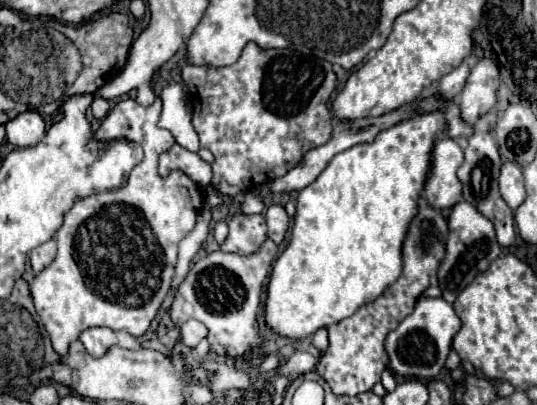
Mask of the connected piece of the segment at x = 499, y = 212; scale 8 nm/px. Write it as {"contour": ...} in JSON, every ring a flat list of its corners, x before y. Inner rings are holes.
{"contour":[[476,127,472,135,468,137,468,147,464,149,464,165,458,169,458,177,464,185,464,201,470,205,476,205,484,217,488,217,494,223,496,229,496,239,500,241,500,247,510,247,516,239,516,229,514,229,514,211,504,203,498,191,498,173,500,173,500,155,498,155,498,145,496,139,490,131,484,131,488,127]]}

